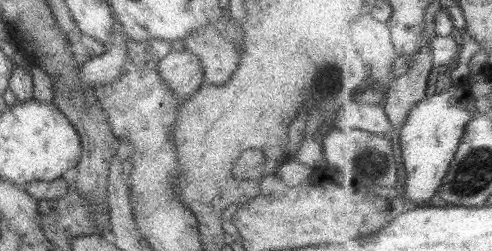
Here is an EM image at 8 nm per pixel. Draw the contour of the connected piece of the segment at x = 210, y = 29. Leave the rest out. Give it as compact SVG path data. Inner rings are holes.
M217 20L211 25L196 27L182 40L186 51L196 55L202 65L204 82L213 85L223 85L236 70L239 64L240 53L234 49L235 39L231 36L231 30L235 23L228 20Z

